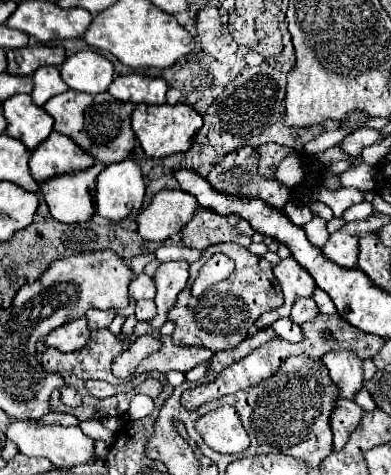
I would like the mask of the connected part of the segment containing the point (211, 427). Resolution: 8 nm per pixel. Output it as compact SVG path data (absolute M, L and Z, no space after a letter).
M230 405L218 407L200 417L198 433L210 448L221 454L242 453L250 443L236 409Z

